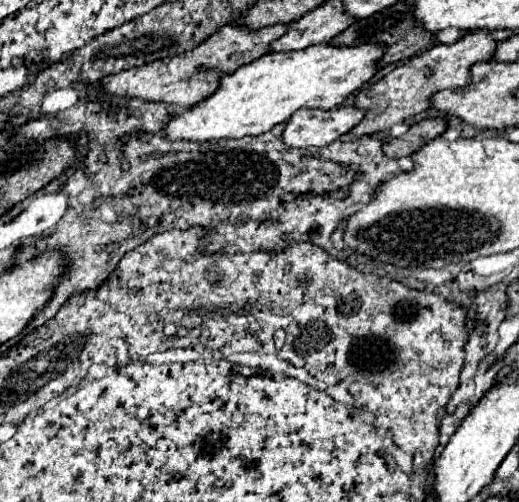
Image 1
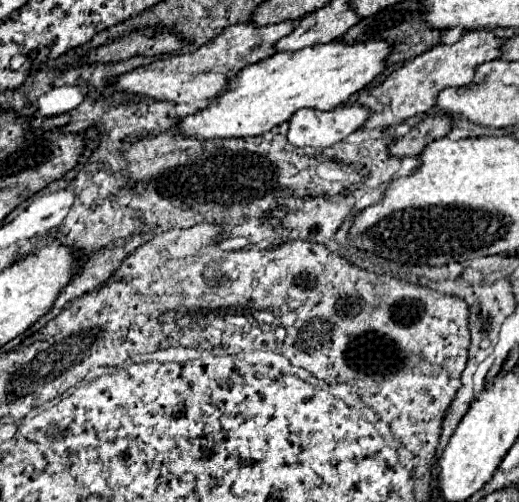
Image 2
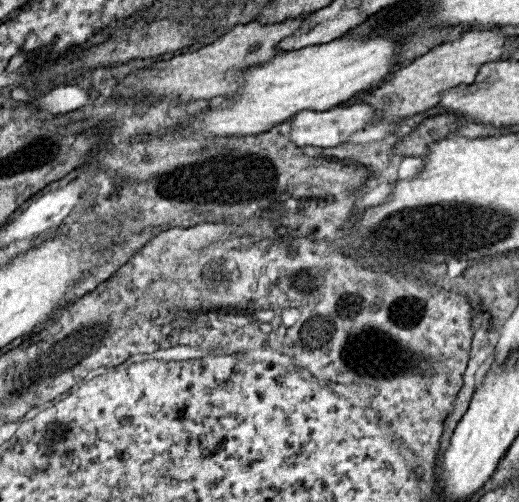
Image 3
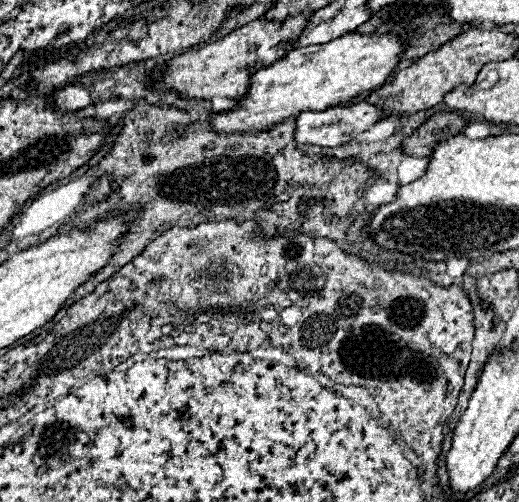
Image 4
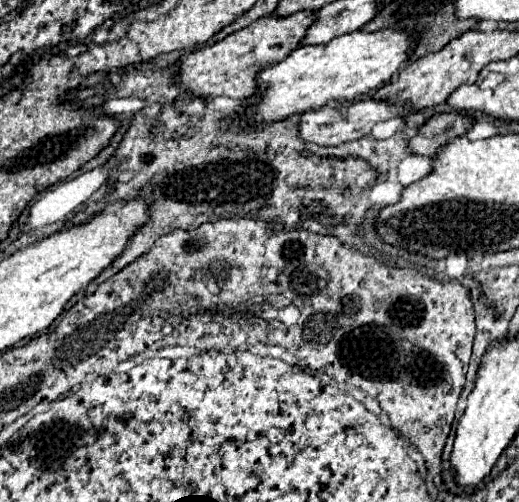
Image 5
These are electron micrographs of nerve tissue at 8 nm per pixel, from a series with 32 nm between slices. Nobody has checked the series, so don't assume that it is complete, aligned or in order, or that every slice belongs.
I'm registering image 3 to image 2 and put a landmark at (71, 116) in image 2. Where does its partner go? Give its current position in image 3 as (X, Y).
(71, 116)

